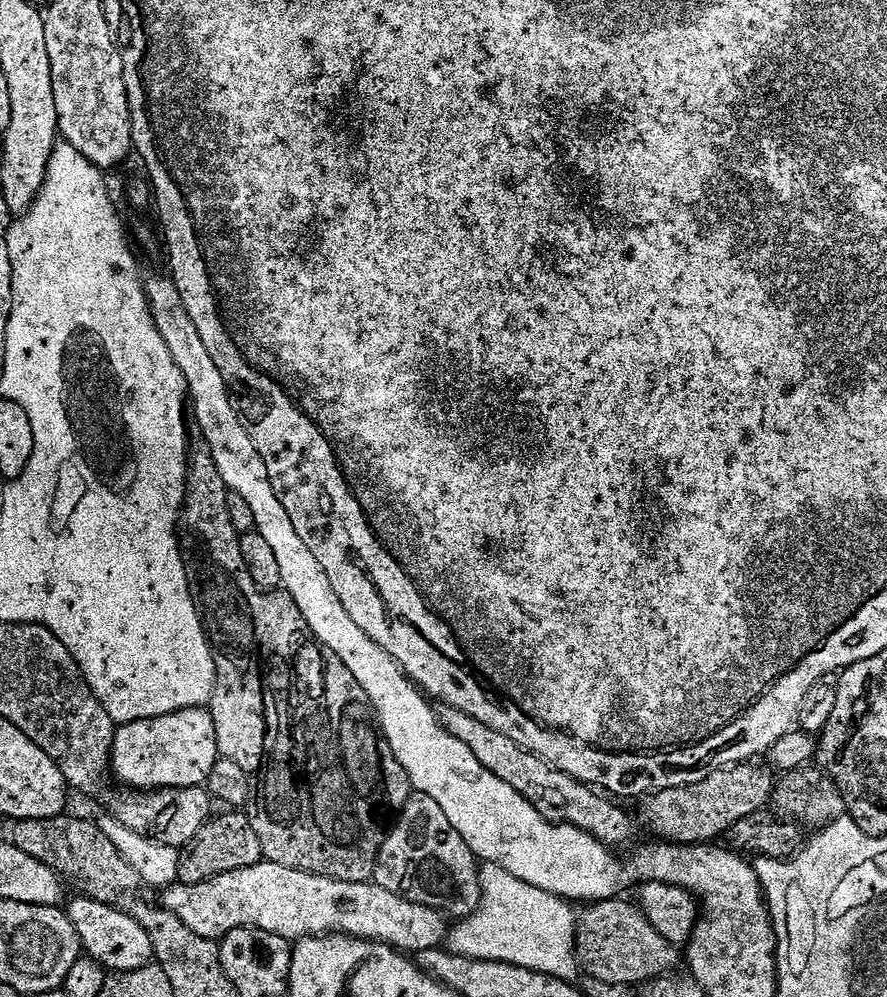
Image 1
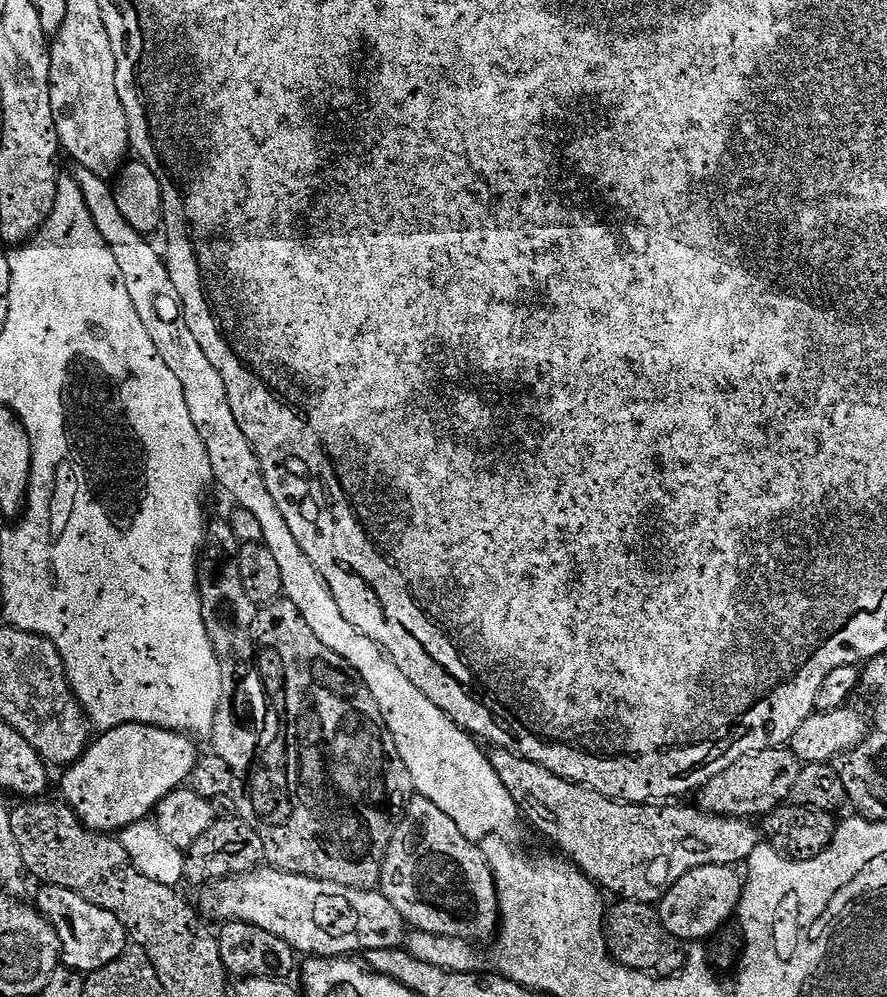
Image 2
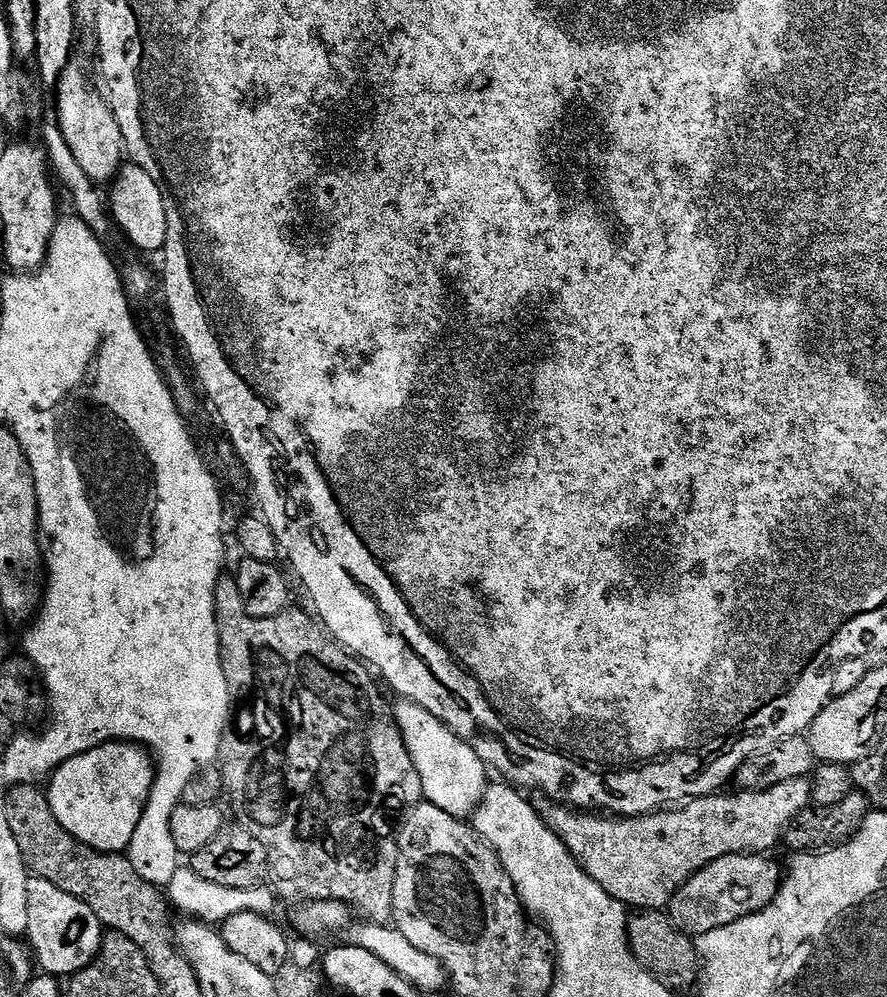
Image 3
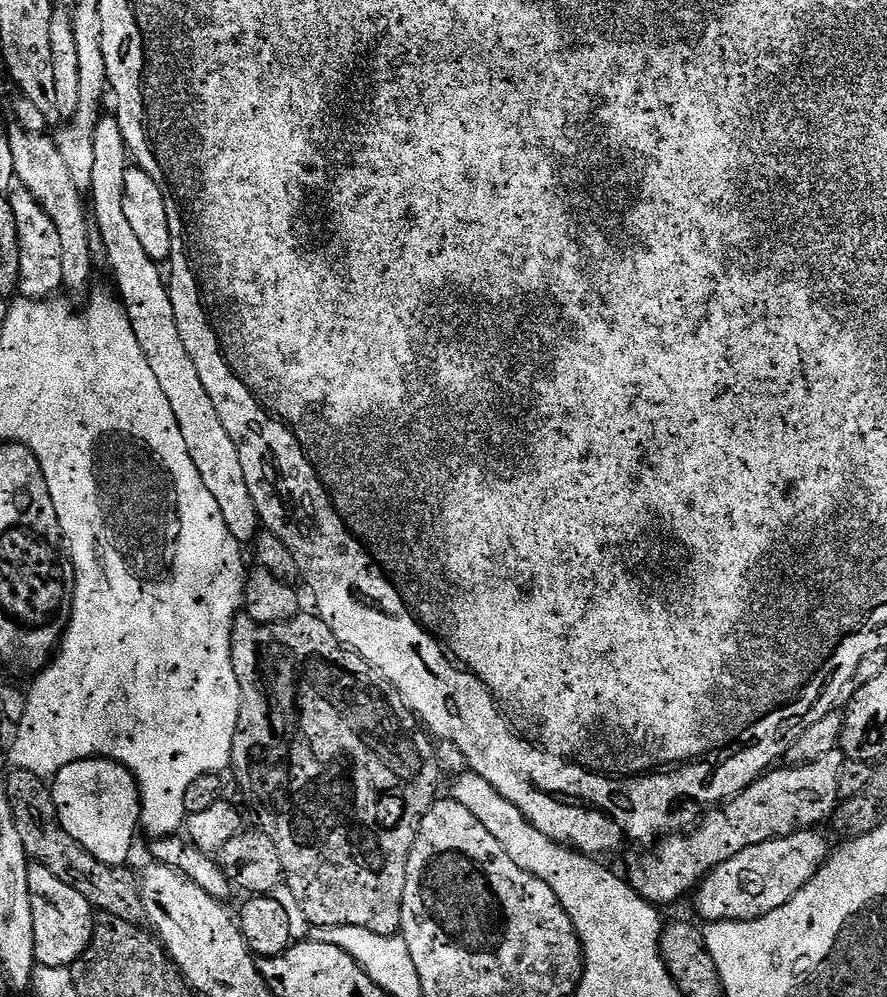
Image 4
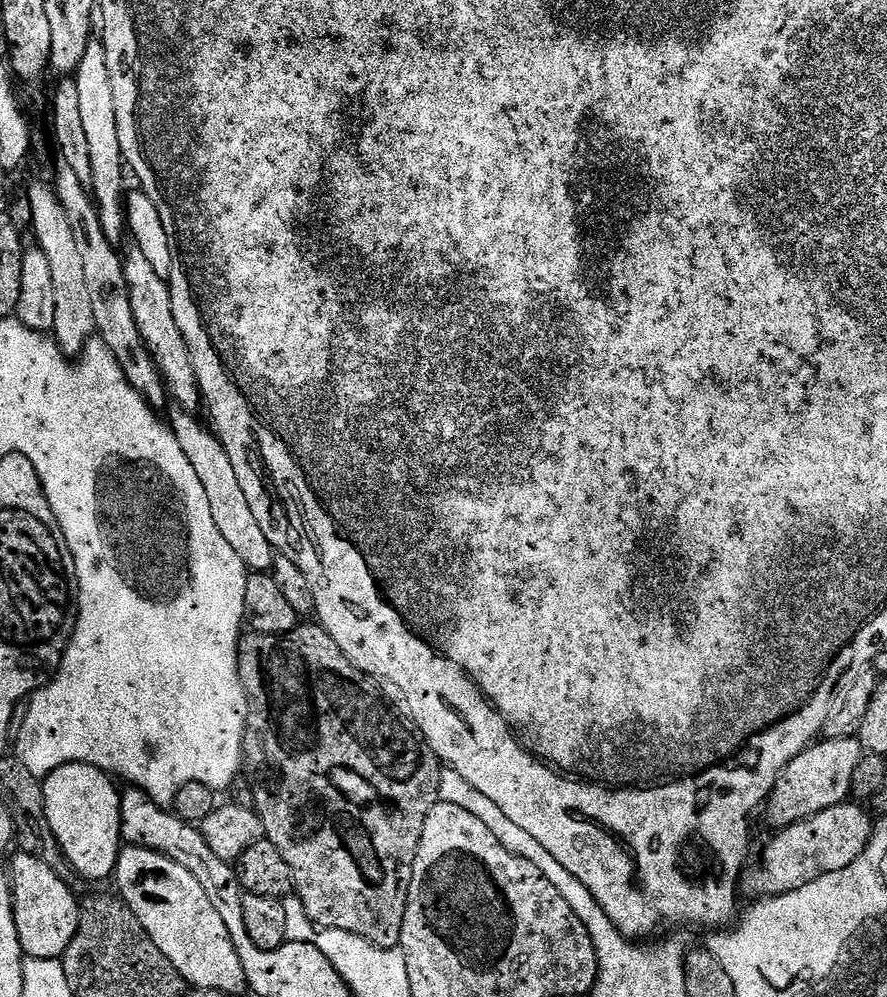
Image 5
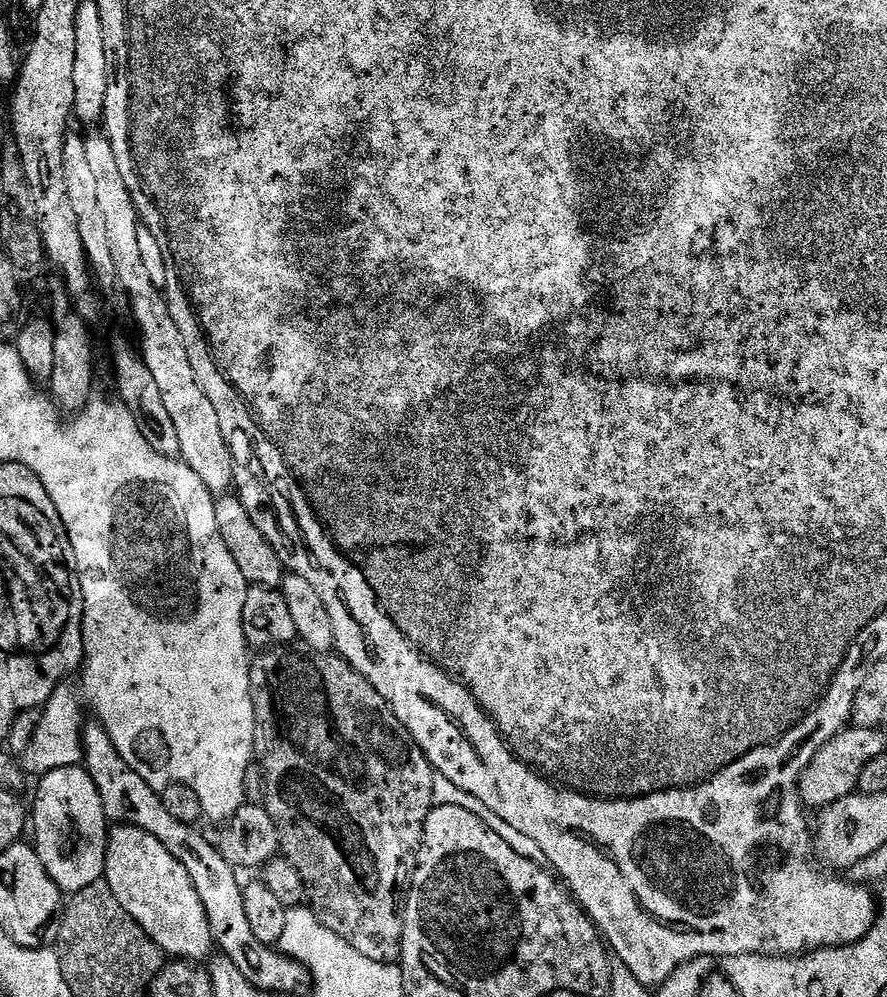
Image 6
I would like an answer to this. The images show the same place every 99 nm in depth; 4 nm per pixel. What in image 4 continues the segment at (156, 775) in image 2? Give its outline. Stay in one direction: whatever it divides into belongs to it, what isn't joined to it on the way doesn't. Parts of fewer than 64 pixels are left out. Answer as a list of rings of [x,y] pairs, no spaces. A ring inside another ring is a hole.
[[[79,760],[67,764],[50,784],[54,820],[99,864],[111,868],[127,865],[132,843],[140,828],[140,790],[136,780],[114,760]]]

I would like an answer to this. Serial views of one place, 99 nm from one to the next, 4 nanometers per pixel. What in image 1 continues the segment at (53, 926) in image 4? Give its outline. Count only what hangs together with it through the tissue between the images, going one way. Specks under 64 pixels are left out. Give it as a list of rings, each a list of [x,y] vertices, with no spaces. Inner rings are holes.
[[[99,898],[79,899],[69,899],[66,911],[87,959],[97,960],[101,968],[112,972],[129,972],[153,963],[150,936],[146,934],[146,930],[142,930],[140,923],[130,913],[123,912],[121,908],[104,904]]]

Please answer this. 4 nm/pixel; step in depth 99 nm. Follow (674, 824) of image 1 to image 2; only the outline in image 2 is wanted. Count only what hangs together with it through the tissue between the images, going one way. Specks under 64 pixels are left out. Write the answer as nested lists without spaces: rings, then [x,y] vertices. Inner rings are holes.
[[[773,746],[742,754],[742,758],[734,762],[734,766],[726,766],[722,774],[712,776],[710,782],[699,785],[698,807],[700,811],[709,812],[711,816],[729,816],[739,820],[763,818],[791,797],[801,767],[800,759],[788,746]]]

